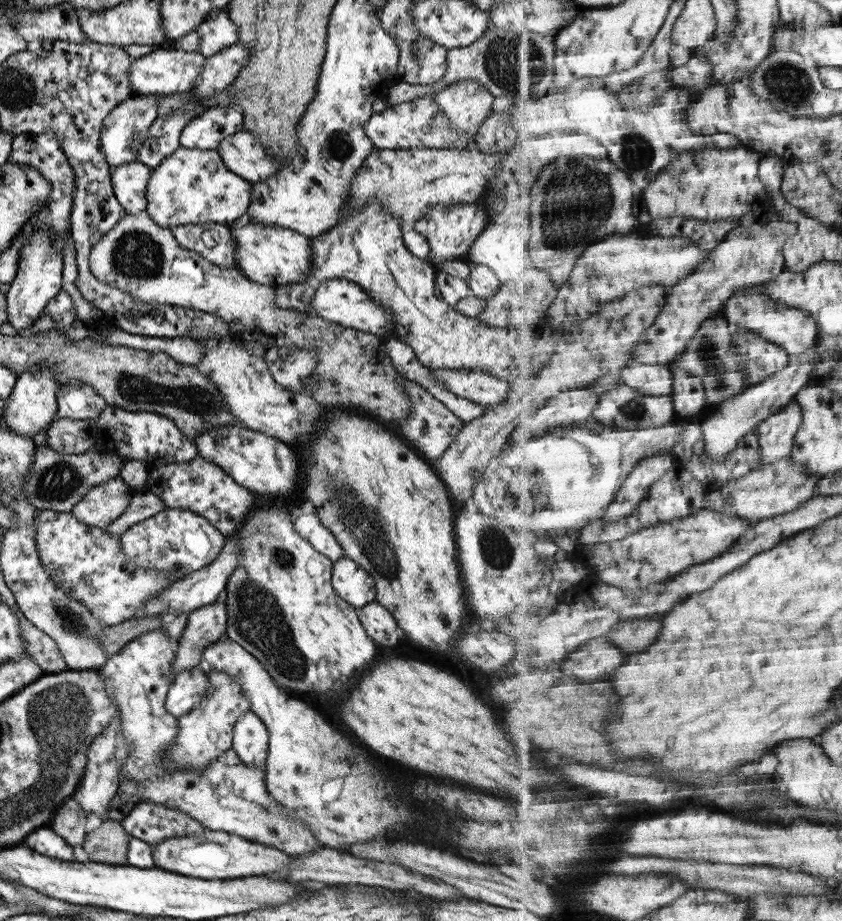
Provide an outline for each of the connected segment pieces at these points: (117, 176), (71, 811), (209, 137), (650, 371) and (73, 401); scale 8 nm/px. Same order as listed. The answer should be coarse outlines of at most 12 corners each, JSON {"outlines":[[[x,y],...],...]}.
{"outlines":[[[134,160],[110,170],[123,215],[146,207],[150,168]],[[73,794],[61,802],[50,830],[71,847],[75,862],[87,863],[82,847],[87,815]],[[231,105],[207,108],[180,130],[187,149],[216,149],[243,130]],[[630,363],[621,383],[641,395],[674,392],[667,365]],[[59,384],[52,419],[95,420],[107,405],[85,384]]]}

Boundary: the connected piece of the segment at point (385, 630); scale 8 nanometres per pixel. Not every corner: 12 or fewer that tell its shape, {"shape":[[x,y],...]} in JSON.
{"shape":[[377,602],[356,610],[375,644],[400,642],[395,619]]}

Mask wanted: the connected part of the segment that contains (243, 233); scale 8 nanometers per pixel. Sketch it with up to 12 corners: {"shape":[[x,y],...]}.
{"shape":[[254,222],[229,230],[236,268],[272,287],[306,280],[311,239]]}

